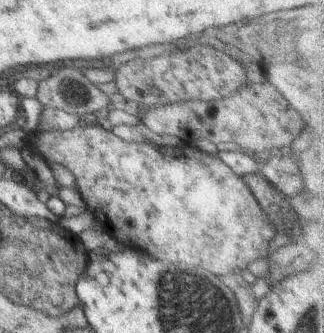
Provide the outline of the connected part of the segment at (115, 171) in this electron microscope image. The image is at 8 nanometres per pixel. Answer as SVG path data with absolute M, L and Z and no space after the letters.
M83 123L69 131L36 132L30 138L28 146L43 156L46 162L64 165L73 174L76 190L103 230L126 247L152 254L152 258L180 262L180 266L200 266L200 270L208 270L208 274L220 274L220 278L224 278L230 272L238 274L246 269L249 262L268 256L270 241L280 232L278 226L269 221L246 182L216 154L201 152L194 145L132 144L101 125Z

